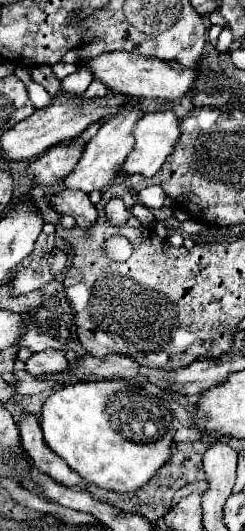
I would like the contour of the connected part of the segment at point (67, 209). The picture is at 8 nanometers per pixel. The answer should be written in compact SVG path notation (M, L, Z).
M61 190L49 198L49 204L57 214L69 214L75 218L77 226L89 228L97 220L97 208L91 204L85 192L77 190Z

